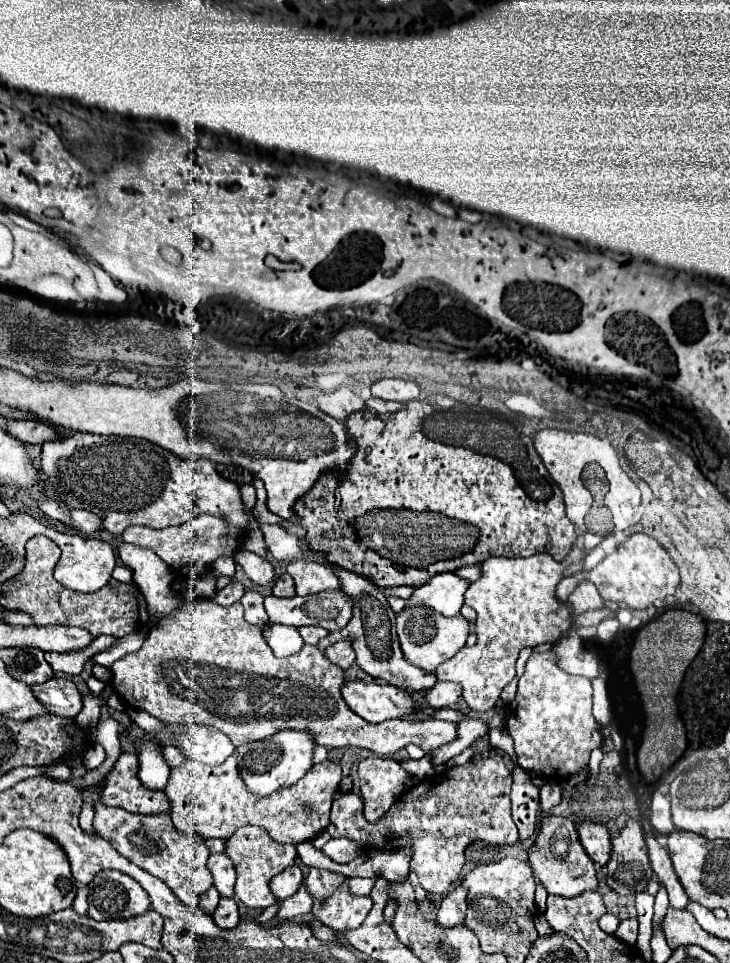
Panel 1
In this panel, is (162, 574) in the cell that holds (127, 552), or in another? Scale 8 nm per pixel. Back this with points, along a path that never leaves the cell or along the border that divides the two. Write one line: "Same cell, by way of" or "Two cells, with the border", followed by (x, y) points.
Same cell, by way of (127, 559), (145, 561)

